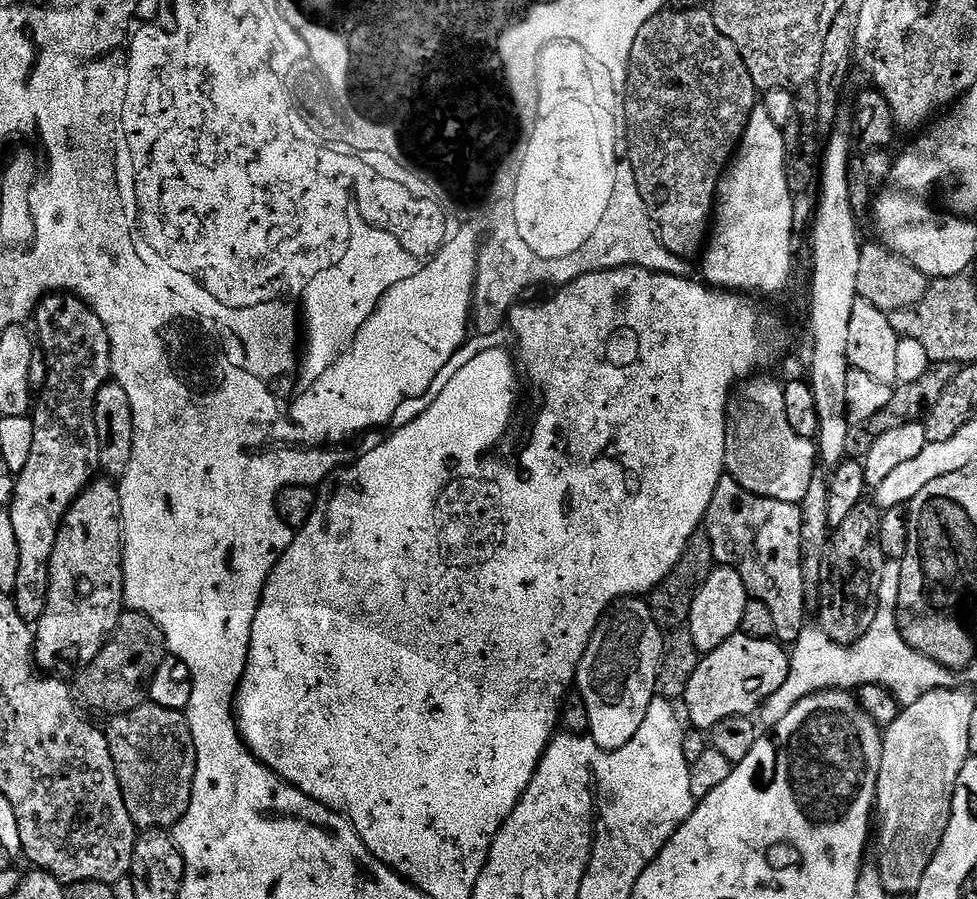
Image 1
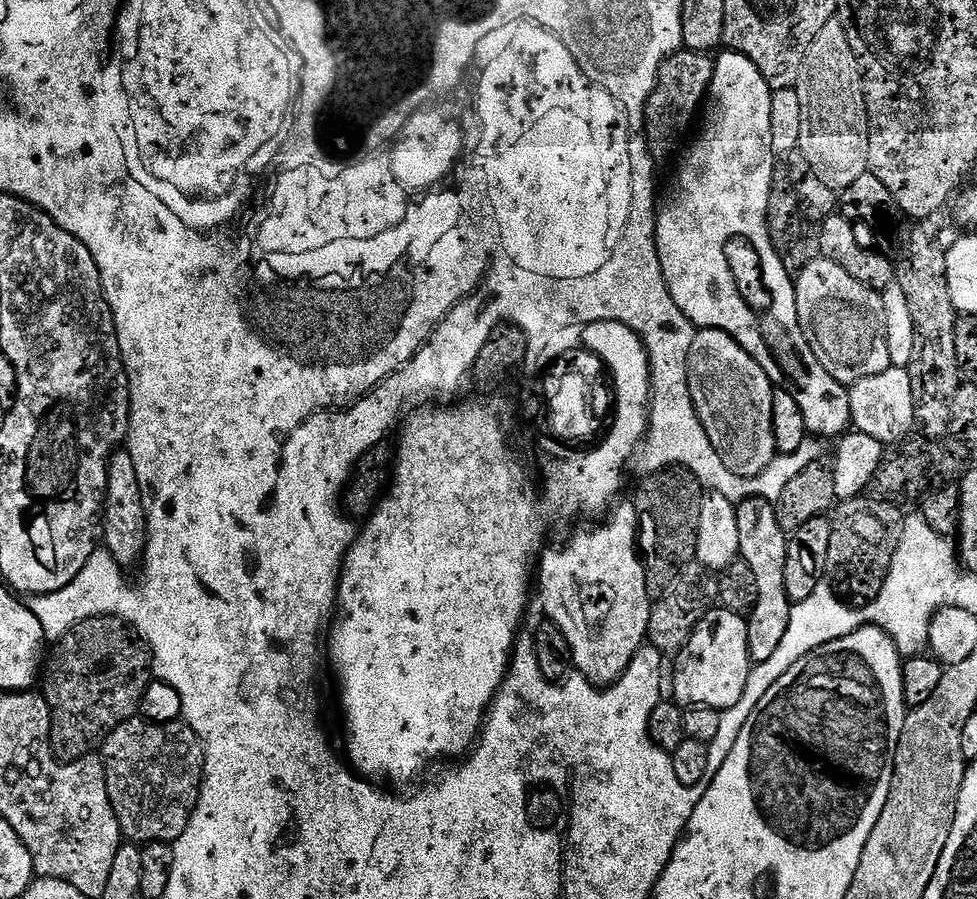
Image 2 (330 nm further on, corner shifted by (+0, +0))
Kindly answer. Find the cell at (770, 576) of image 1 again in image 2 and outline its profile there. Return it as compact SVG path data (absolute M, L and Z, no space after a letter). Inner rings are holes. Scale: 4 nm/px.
M752 496L736 504L738 518L738 542L740 543L739 559L745 560L754 570L758 582L758 602L752 607L748 621L748 649L753 665L766 662L774 650L782 643L786 635L786 626L790 626L793 600L786 594L786 550L789 533L778 522L776 505L773 501Z

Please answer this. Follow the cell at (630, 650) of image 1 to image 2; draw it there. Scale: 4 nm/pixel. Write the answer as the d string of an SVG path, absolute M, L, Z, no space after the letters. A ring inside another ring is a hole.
M617 503L611 509L610 515L612 517L605 524L600 524L597 528L584 528L581 532L574 533L569 544L564 544L561 548L549 547L538 561L538 588L540 584L540 604L544 607L544 616L549 621L555 623L562 634L566 636L566 642L569 643L570 650L572 651L572 663L575 671L579 675L585 676L591 684L597 686L607 686L613 684L618 678L622 678L622 674L630 666L634 654L638 654L638 650L645 647L648 639L648 627L650 626L650 614L652 613L652 605L654 603L646 590L644 561L638 551L638 517L636 515L635 503L619 504Z

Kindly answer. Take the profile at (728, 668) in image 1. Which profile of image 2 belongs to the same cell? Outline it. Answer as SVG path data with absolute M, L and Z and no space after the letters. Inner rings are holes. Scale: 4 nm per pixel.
M717 606L708 612L686 642L686 646L675 657L676 669L670 672L671 699L681 708L718 708L735 709L746 690L746 682L753 670L750 650L748 649L748 621L741 613L732 612L723 606Z

